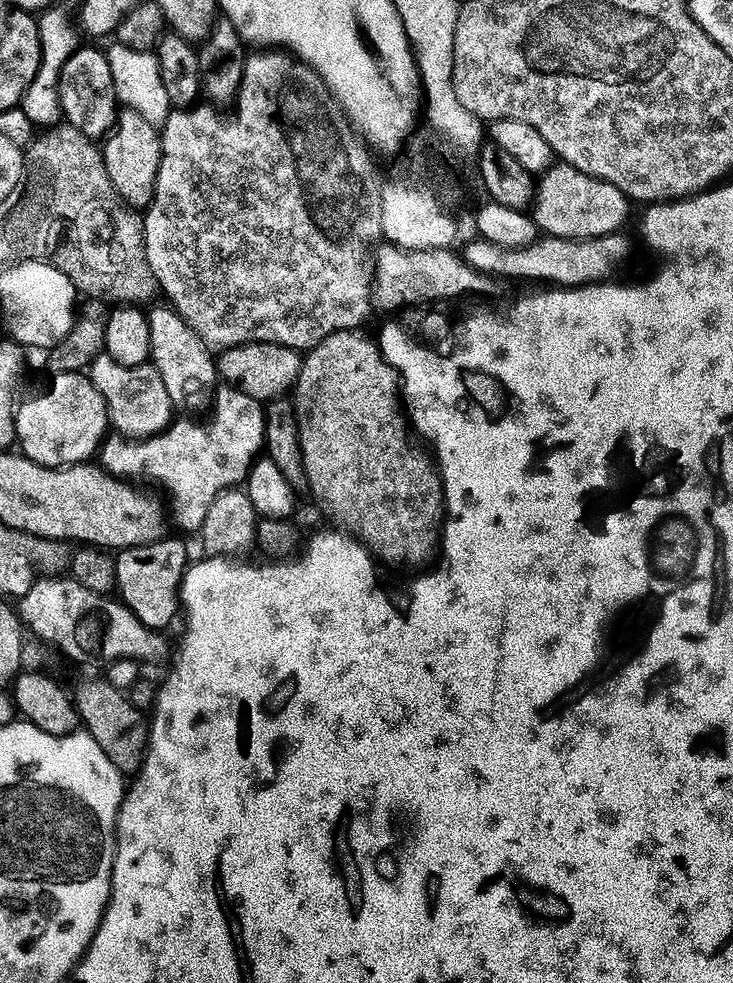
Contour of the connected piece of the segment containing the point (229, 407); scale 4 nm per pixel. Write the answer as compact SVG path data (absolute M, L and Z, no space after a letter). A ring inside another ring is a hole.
M231 386L217 387L214 399L210 405L212 421L209 424L199 424L199 419L184 418L188 420L173 419L165 431L156 436L144 439L127 439L119 434L112 434L105 439L100 446L98 453L99 467L103 468L110 475L119 478L129 478L136 480L153 480L156 484L161 484L166 491L172 495L172 516L176 519L176 524L184 532L199 533L204 525L204 515L214 502L218 493L225 488L234 488L243 485L248 478L248 471L256 463L265 447L264 440L264 409L265 405L259 400L255 400L240 388Z

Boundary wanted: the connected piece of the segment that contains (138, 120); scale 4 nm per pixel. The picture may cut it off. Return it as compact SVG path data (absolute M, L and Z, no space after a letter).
M125 107L119 113L114 128L115 131L102 144L106 174L110 174L110 182L114 182L114 190L118 190L120 197L129 206L137 210L147 209L153 194L156 193L156 175L162 158L160 132L157 125L146 122L142 114L129 107Z

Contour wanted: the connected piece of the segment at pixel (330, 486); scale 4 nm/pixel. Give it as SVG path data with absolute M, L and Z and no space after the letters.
M347 328L322 338L322 342L307 349L294 385L295 392L307 491L312 492L317 506L336 523L333 525L359 540L380 562L420 564L431 552L435 553L445 515L440 473L433 457L408 441L410 428L402 407L400 373L380 352L379 343L360 328Z

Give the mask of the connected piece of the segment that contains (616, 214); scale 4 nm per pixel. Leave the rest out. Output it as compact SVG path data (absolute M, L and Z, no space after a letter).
M563 162L544 169L530 205L530 217L541 233L567 240L590 240L593 236L610 236L621 231L628 216L630 201L618 186L586 174Z

